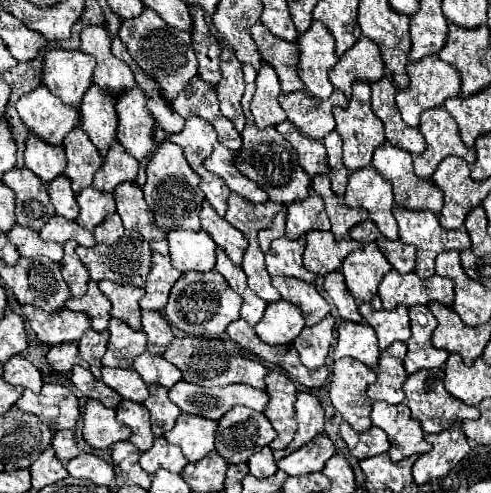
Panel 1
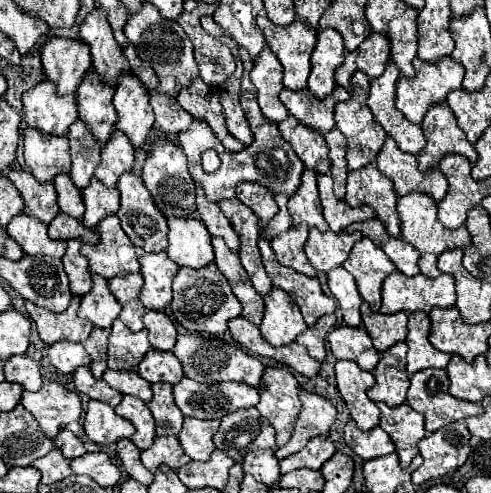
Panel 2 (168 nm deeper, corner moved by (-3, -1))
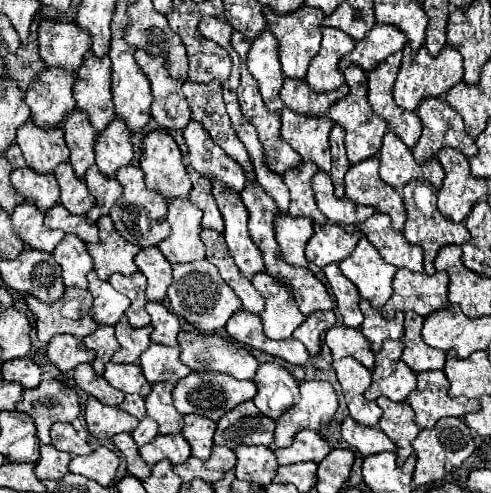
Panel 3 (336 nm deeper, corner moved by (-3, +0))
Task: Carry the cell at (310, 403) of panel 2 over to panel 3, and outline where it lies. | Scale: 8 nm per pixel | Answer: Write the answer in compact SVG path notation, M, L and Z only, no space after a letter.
M300 382L300 400L276 420L274 444L290 446L296 430L320 430L338 408L338 398L328 382Z

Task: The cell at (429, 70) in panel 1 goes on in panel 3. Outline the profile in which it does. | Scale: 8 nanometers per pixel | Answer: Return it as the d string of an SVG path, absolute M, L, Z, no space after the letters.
M420 46L420 50L416 54L412 54L410 48L408 48L404 58L402 58L402 66L400 66L398 78L394 82L394 100L404 110L416 110L420 100L424 100L428 96L442 96L454 84L458 84L460 80L462 80L462 58L460 58L458 50L454 50L450 46L444 46L440 56L432 58L428 54L426 46Z

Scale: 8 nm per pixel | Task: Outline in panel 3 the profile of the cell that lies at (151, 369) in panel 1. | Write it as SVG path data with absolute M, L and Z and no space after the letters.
M150 344L140 356L140 366L148 382L172 382L190 374L190 368L180 362L180 348L166 348L162 344Z

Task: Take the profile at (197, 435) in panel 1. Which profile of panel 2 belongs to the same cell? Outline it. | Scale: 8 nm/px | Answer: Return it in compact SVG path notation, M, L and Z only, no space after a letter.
M184 417L184 425L178 435L184 453L188 453L194 461L206 461L216 449L212 437L218 431L218 425L220 421L200 421L194 417Z

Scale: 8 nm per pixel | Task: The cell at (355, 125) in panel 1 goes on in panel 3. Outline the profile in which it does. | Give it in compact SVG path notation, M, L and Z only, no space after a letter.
M348 66L344 70L346 76L346 84L350 86L350 94L342 100L338 100L336 104L332 104L332 108L328 110L328 116L340 124L346 130L346 138L344 138L344 146L346 146L346 156L352 164L366 160L368 156L376 156L382 144L382 138L386 134L386 122L384 118L376 116L368 104L368 80L366 80L366 72L360 66Z

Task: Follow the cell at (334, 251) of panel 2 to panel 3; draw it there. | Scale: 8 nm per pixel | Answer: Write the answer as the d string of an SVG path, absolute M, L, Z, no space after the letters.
M332 222L324 226L314 224L314 236L308 240L306 258L320 268L332 262L342 262L344 258L352 254L360 236L362 236L360 232L348 234L342 226L332 224Z

